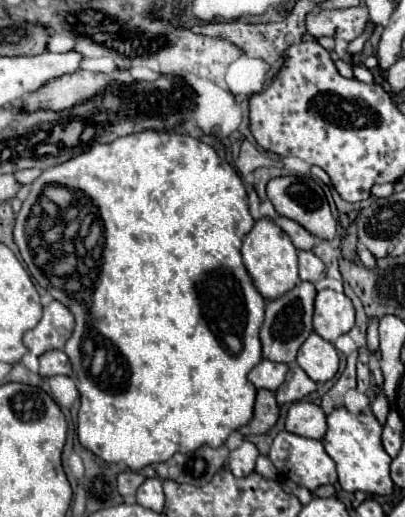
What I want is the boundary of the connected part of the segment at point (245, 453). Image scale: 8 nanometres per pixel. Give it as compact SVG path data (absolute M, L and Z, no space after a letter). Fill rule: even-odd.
M243 441L241 447L237 447L235 451L229 453L229 461L227 461L227 467L231 469L231 473L235 477L245 477L249 473L255 471L255 461L257 461L257 447L249 441Z

